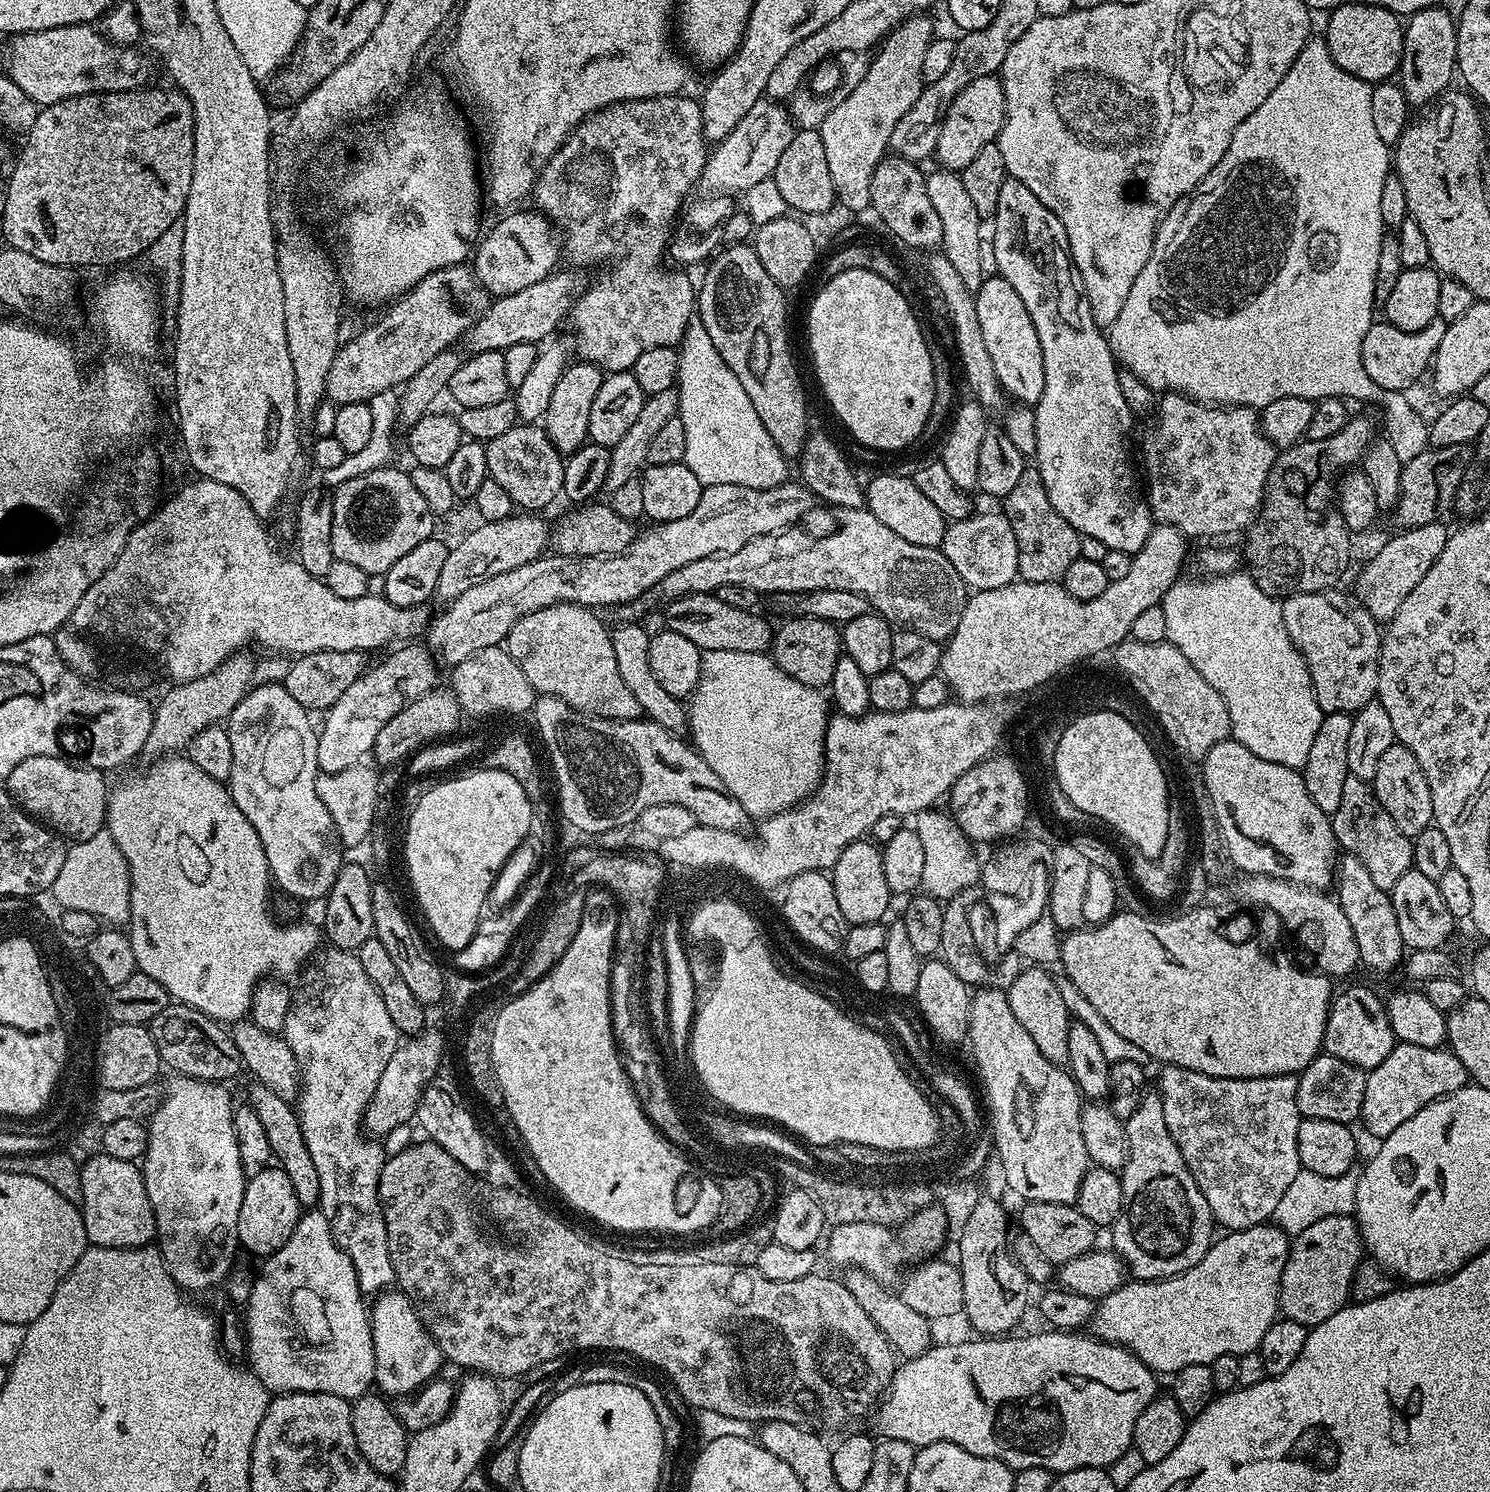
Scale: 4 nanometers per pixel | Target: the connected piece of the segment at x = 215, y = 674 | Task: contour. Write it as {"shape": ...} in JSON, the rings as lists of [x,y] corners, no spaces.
{"shape":[[[241,650],[234,656],[226,657],[210,674],[202,674],[202,678],[173,683],[172,689],[160,701],[155,701],[154,722],[150,726],[150,738],[146,738],[143,755],[156,758],[161,754],[179,753],[187,749],[198,730],[227,721],[234,706],[242,702],[242,698],[254,684],[252,675],[256,672],[256,664],[248,654]]]}

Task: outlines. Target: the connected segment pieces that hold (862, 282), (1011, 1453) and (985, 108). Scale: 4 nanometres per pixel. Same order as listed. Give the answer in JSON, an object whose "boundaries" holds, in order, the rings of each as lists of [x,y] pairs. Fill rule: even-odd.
{"boundaries":[[[[842,270],[842,274],[828,276],[825,281],[808,308],[808,348],[812,351],[816,380],[829,406],[858,443],[896,452],[921,439],[930,418],[936,379],[928,349],[929,337],[924,337],[911,302],[886,278],[870,270]]],[[[1080,1330],[1044,1331],[1048,1332],[1032,1332],[1029,1336],[1007,1334],[1001,1335],[999,1338],[974,1338],[976,1340],[960,1340],[957,1344],[936,1342],[920,1356],[915,1356],[912,1360],[904,1360],[897,1367],[892,1385],[889,1386],[886,1395],[875,1409],[876,1428],[881,1432],[879,1435],[885,1440],[910,1442],[918,1450],[938,1442],[950,1442],[962,1446],[962,1450],[970,1450],[970,1454],[1000,1460],[1007,1468],[1013,1470],[1042,1466],[1044,1470],[1059,1474],[1079,1468],[1107,1469],[1108,1465],[1118,1462],[1118,1458],[1122,1458],[1122,1454],[1126,1454],[1126,1450],[1132,1447],[1134,1422],[1138,1422],[1138,1414],[1142,1414],[1142,1410],[1146,1410],[1146,1406],[1150,1406],[1150,1402],[1158,1394],[1157,1373],[1146,1367],[1129,1348],[1108,1344],[1104,1340],[1098,1340],[1095,1336],[1085,1334]]],[[[999,75],[974,78],[966,90],[962,90],[949,106],[948,113],[940,121],[940,133],[934,153],[940,159],[939,167],[949,172],[961,173],[978,155],[982,146],[993,143],[1004,125],[1006,98]]]]}

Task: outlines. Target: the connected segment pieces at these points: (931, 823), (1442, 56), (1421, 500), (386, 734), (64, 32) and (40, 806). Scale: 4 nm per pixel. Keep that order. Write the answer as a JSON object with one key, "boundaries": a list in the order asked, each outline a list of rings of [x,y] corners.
{"boundaries":[[[[937,810],[926,812],[917,812],[914,817],[914,829],[923,845],[923,871],[921,876],[921,885],[927,895],[935,897],[941,902],[947,902],[960,893],[968,889],[975,889],[978,881],[981,879],[981,857],[976,857],[973,841],[965,836],[961,830],[947,815],[942,816]]],[[[1443,6],[1413,12],[1404,24],[1402,62],[1398,73],[1400,89],[1406,94],[1409,105],[1428,106],[1441,94],[1449,91],[1456,66],[1456,20]]],[[[1450,446],[1449,448],[1429,447],[1418,458],[1410,458],[1399,469],[1400,496],[1394,505],[1396,520],[1401,529],[1417,528],[1423,524],[1433,523],[1440,512],[1440,499],[1444,492],[1454,494],[1460,483],[1464,481],[1464,472],[1472,461],[1472,452],[1465,446]]],[[[437,686],[431,692],[409,700],[405,708],[398,710],[398,714],[394,714],[394,718],[390,718],[390,722],[386,722],[382,730],[378,730],[378,738],[374,738],[371,755],[376,756],[377,765],[407,761],[419,748],[425,748],[437,740],[455,737],[461,731],[460,716],[462,717],[462,709],[456,693],[451,687]]],[[[91,23],[18,32],[8,44],[8,75],[38,106],[91,92],[134,92],[149,83],[148,60],[135,47],[111,44]]],[[[35,756],[14,766],[14,770],[8,775],[6,787],[13,800],[29,816],[61,837],[72,836],[73,841],[78,841],[94,838],[94,834],[105,827],[110,784],[104,781],[104,776],[101,769],[81,766],[63,756]]]]}

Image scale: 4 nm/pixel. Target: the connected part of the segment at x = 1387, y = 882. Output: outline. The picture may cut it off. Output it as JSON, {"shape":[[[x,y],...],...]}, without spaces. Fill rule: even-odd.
{"shape":[[[1348,776],[1342,786],[1342,799],[1338,810],[1330,813],[1330,819],[1337,845],[1347,855],[1358,858],[1358,862],[1366,866],[1371,880],[1384,892],[1391,893],[1393,886],[1398,883],[1398,878],[1413,871],[1412,840],[1402,834],[1398,826],[1394,826],[1394,818],[1386,814],[1369,781]]]}

